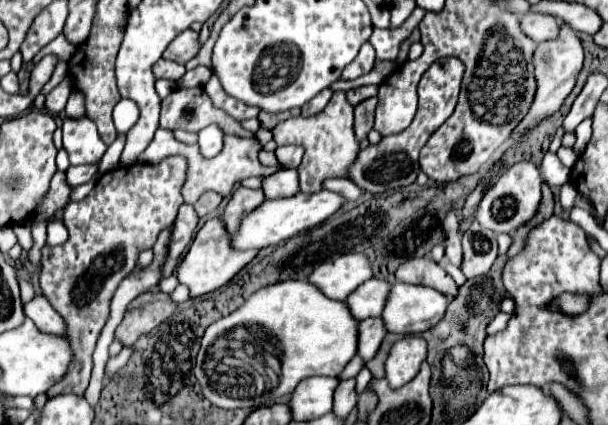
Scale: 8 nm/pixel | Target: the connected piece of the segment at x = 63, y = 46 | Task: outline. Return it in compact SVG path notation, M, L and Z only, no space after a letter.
M59 34L53 42L49 42L45 48L41 48L37 54L35 54L35 58L33 58L33 62L37 64L41 58L45 58L47 54L53 54L53 56L61 56L61 60L65 60L65 62L69 62L69 58L73 56L73 52L77 50L77 46L75 44L71 44L67 38L65 38L65 34Z

